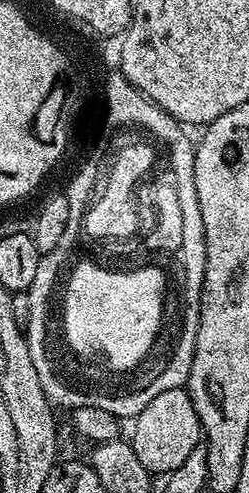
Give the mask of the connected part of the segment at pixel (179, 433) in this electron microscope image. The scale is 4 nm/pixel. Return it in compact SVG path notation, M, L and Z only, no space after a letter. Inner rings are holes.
M184 387L167 390L153 398L136 416L133 425L135 426L130 446L143 466L157 476L168 475L175 468L179 468L183 461L191 456L191 452L201 444L203 438L200 415L195 412L188 391Z

